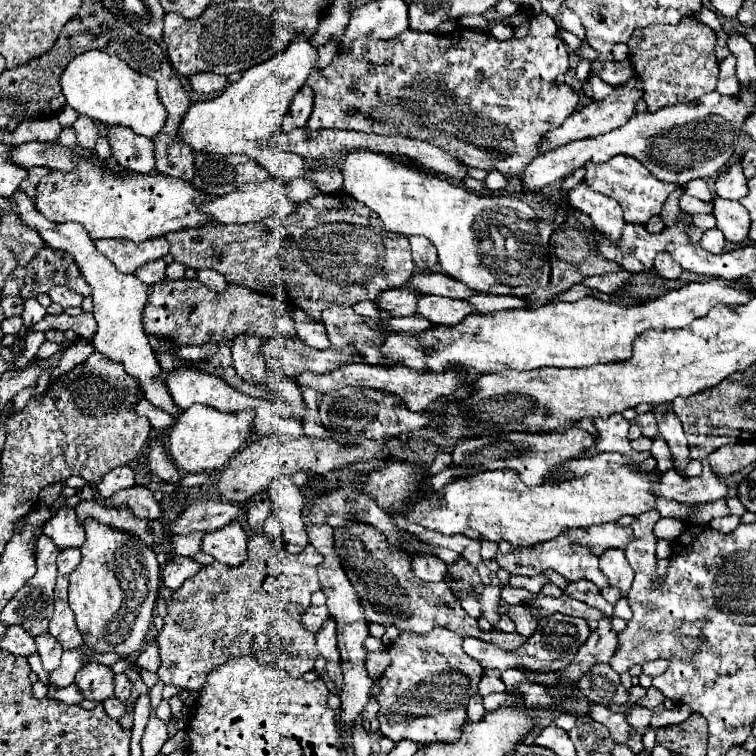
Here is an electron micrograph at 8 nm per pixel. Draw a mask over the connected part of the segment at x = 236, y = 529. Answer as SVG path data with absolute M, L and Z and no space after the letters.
M230 522L228 526L206 532L202 540L202 552L210 554L216 562L224 566L242 566L248 558L248 536L238 522Z

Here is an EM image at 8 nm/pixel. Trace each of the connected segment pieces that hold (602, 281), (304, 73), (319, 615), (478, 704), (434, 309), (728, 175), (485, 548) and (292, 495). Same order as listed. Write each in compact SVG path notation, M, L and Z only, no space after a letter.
M620 270L620 272L614 272L614 274L604 274L604 276L586 278L582 284L588 286L588 288L592 288L592 290L598 290L598 292L612 294L612 292L618 292L630 278L632 278L632 272Z
M296 34L290 46L278 56L248 68L242 72L242 78L230 84L222 96L206 102L194 102L186 112L180 138L192 146L194 152L212 152L212 154L246 154L256 160L272 178L294 180L306 174L306 164L300 156L280 152L272 148L268 138L280 130L284 114L288 114L290 102L296 92L304 86L306 78L318 68L318 48L310 42L308 36Z
M310 606L308 610L306 610L306 614L302 616L302 622L304 622L304 626L310 630L310 632L320 632L320 628L322 628L322 624L328 620L328 608L326 606Z
M474 696L470 702L468 702L468 722L476 724L476 722L482 722L486 710L482 706L482 698L480 696Z
M430 294L418 296L418 312L416 314L428 318L432 324L454 326L472 312L476 312L476 308L472 304L468 304L466 300L454 300L454 298L430 296Z
M732 164L728 168L728 172L724 172L722 176L716 178L714 188L716 188L716 194L720 198L726 198L726 200L740 200L742 196L746 196L748 180L746 180L746 176L742 172L742 166Z
M482 540L482 560L484 560L484 564L488 566L488 570L490 570L490 572L498 572L498 564L496 564L496 550L498 550L498 544L488 542L488 540Z
M278 476L270 482L268 494L272 500L272 514L279 521L286 543L306 547L309 544L306 527L300 517L302 492L288 476Z

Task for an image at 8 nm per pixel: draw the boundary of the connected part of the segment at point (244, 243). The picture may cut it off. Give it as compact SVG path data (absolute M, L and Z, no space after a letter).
M346 194L316 196L314 200L302 202L292 216L281 220L266 218L250 224L218 224L216 228L190 228L182 232L170 232L166 240L170 242L170 254L174 256L174 260L184 264L186 268L210 268L222 274L228 284L246 286L254 292L270 294L284 302L292 302L314 320L320 320L322 310L330 304L352 306L362 300L376 300L380 292L398 288L406 282L402 280L402 272L406 272L406 268L410 268L410 276L414 272L408 238L386 230L382 220L378 220L374 212L370 212L364 204L358 204L358 200Z

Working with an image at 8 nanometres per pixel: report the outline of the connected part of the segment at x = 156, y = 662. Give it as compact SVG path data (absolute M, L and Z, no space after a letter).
M156 642L148 644L148 646L140 652L136 664L142 666L142 668L146 668L146 670L152 670L152 672L158 670L158 666L160 666L160 656L158 656L158 646L156 646Z

